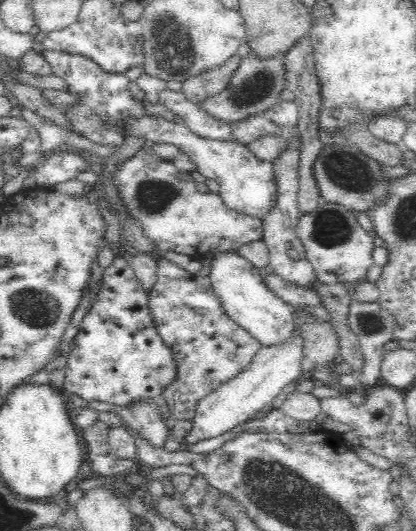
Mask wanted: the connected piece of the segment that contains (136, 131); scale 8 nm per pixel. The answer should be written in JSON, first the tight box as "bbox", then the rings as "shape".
{"bbox":[84,109,275,217],"shape":[[[87,109],[84,117],[99,124],[103,131],[119,132],[123,139],[136,137],[151,143],[171,143],[179,151],[183,151],[193,162],[201,175],[209,179],[215,179],[220,184],[218,194],[227,207],[245,213],[249,216],[258,217],[268,209],[275,197],[275,185],[272,183],[272,163],[260,161],[250,150],[233,142],[222,142],[199,137],[193,133],[185,123],[169,121],[167,118],[145,113],[132,114],[129,117],[121,115],[113,116],[110,113],[102,113],[102,110]]]}

